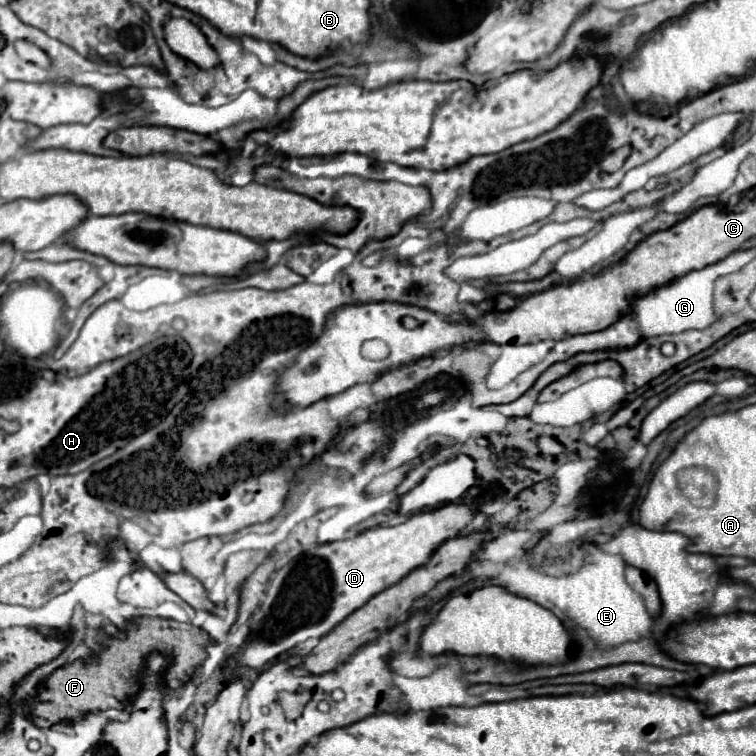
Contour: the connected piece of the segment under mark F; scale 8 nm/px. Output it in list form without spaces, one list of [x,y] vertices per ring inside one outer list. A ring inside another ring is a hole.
[[[135,617],[125,629],[125,637],[109,637],[109,647],[105,647],[93,661],[73,661],[55,669],[43,683],[39,683],[37,695],[27,701],[27,719],[37,727],[51,727],[59,721],[75,721],[81,715],[97,709],[123,709],[129,697],[137,691],[137,673],[141,669],[143,657],[149,651],[173,653],[173,663],[167,669],[165,681],[167,689],[173,689],[187,681],[195,669],[205,661],[203,643],[207,633],[191,623],[177,623],[161,617]]]

